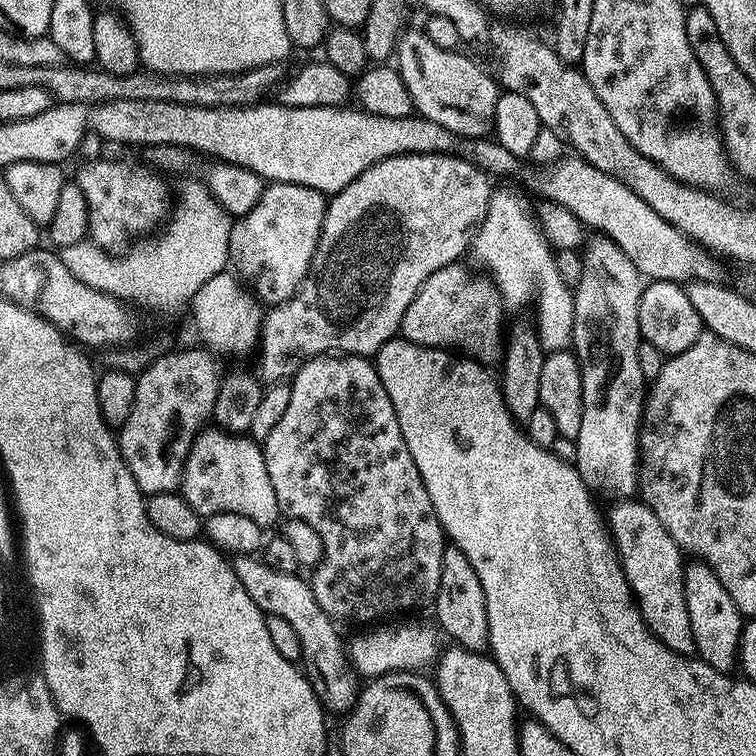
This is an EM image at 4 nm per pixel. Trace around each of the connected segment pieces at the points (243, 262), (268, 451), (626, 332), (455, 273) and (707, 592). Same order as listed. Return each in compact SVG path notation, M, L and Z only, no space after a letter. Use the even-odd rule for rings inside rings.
M269 183L253 208L233 223L228 247L231 267L262 305L284 304L300 289L300 284L306 278L308 267L312 264L320 241L325 207L325 193L314 190L310 186Z
M314 356L300 365L290 383L290 402L287 403L282 418L278 418L275 423L274 430L270 430L270 434L262 442L262 447L266 458L266 474L270 474L270 486L274 486L274 498L278 498L281 513L287 519L306 522L318 533L318 538L322 538L324 557L310 572L312 593L314 598L318 598L318 606L322 606L325 614L337 622L345 620L348 624L368 626L373 622L383 621L380 620L383 616L396 616L399 612L412 612L423 604L431 605L438 594L438 578L442 574L442 554L446 547L444 528L438 522L438 514L434 514L434 506L430 502L430 494L426 494L422 474L418 474L418 466L414 466L414 458L410 458L410 450L406 450L406 438L402 438L398 414L394 414L394 406L390 406L390 398L382 386L382 378L378 378L375 363L363 356Z
M592 234L585 239L582 245L584 257L580 260L580 281L574 284L574 295L572 305L574 306L574 322L572 323L572 342L571 347L574 349L576 361L580 364L580 373L582 374L582 426L578 429L577 458L574 461L576 471L583 478L585 484L593 493L601 492L604 496L611 498L632 498L637 495L638 481L640 479L640 417L644 414L644 402L646 399L646 382L642 378L642 370L638 366L638 346L641 342L640 327L638 326L638 306L640 305L640 295L644 292L644 284L638 269L622 250L609 238Z
M464 262L434 270L414 294L414 302L406 306L399 335L422 346L459 350L485 366L492 366L495 360L497 363L506 347L506 305L495 287L484 280L479 280Z
M692 558L685 563L684 589L696 656L714 670L731 673L731 668L735 669L740 659L740 635L744 632L745 617L740 615L738 606L734 606L734 598L726 594L726 586L718 582L718 574L714 574L714 570L700 560Z

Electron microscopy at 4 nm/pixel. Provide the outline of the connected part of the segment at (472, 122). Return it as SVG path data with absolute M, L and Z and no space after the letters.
M405 30L400 34L400 41L396 43L396 50L394 53L394 64L400 73L402 82L406 82L406 90L410 90L410 98L412 99L413 109L419 115L430 118L430 122L438 122L438 126L446 126L446 130L454 130L454 134L459 136L474 136L477 138L484 138L492 132L492 123L494 122L494 106L498 106L498 98L501 94L501 87L493 73L488 72L480 64L475 64L468 56L463 56L463 51L457 50L451 52L450 50L442 50L442 46L434 46L434 42L430 42L430 38L423 30L416 30L416 32L411 32L411 30Z

